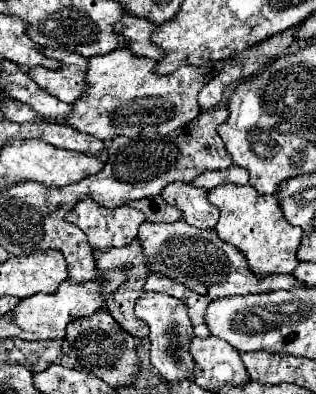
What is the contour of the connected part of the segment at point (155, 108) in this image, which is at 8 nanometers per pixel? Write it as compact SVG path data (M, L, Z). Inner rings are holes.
M117 48L107 54L91 56L87 60L85 92L73 104L71 116L63 116L63 120L47 120L67 124L83 134L91 134L101 140L113 140L121 134L129 138L151 132L169 134L197 118L197 94L205 86L205 82L209 82L217 72L221 72L223 60L207 62L201 68L181 66L169 76L157 76L153 72L155 66L155 60L137 58L127 52L127 48Z

